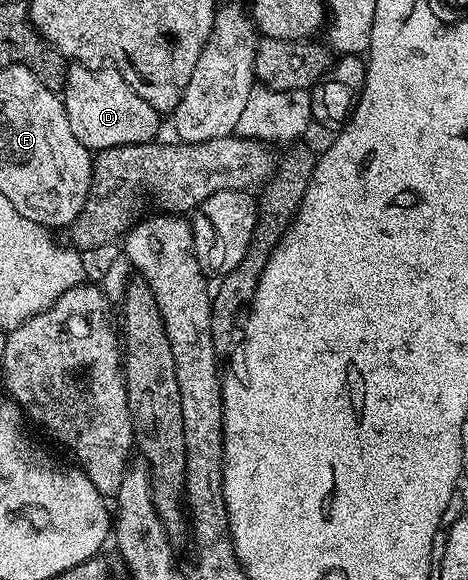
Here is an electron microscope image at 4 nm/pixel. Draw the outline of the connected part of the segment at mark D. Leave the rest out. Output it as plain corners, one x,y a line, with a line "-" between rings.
74,63
65,74
63,99
67,122
71,122
71,134
75,134
78,142
90,150
148,144
161,128
162,113
156,112
151,102
139,98
123,74
108,66
87,68

